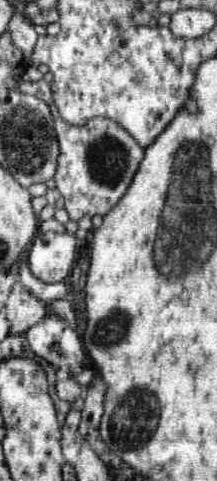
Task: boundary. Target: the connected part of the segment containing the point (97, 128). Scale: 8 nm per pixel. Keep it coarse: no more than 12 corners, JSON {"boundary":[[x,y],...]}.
{"boundary":[[51,84],[19,90],[50,105],[53,178],[70,219],[108,214],[144,157],[110,118],[62,120]]}

